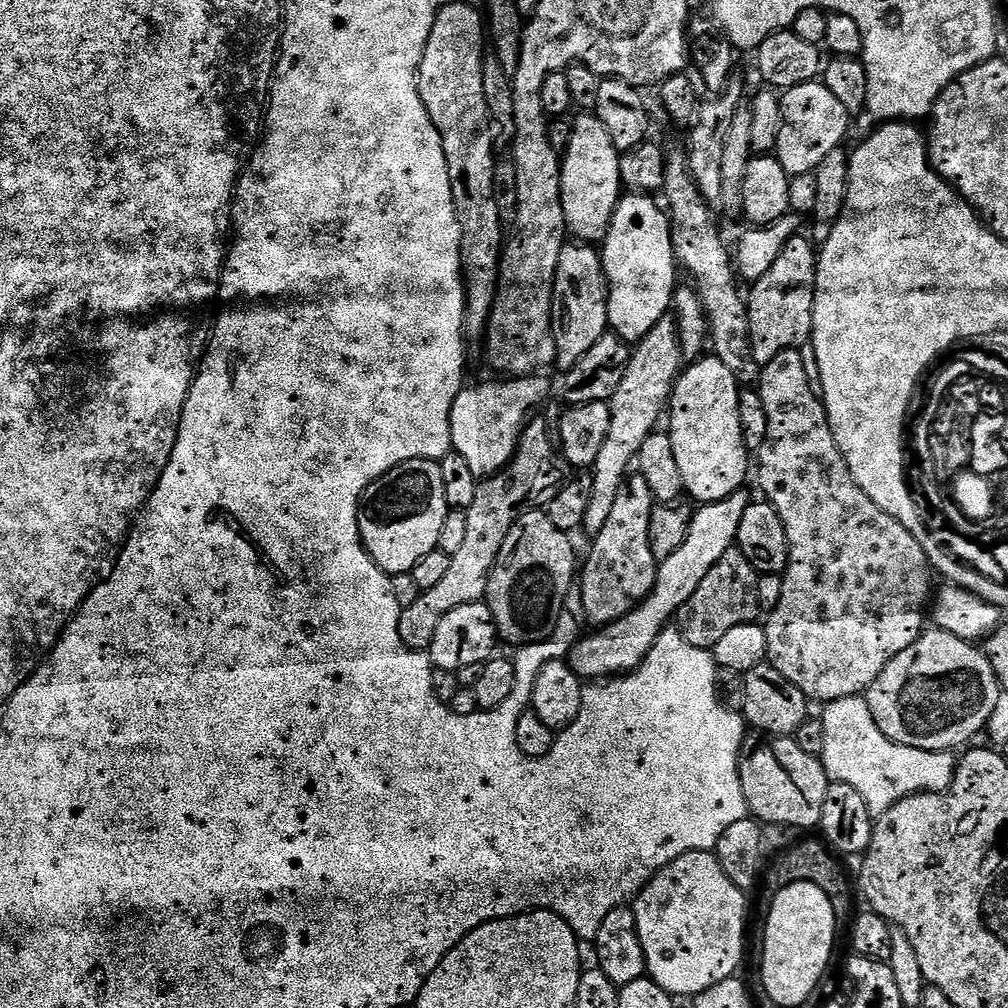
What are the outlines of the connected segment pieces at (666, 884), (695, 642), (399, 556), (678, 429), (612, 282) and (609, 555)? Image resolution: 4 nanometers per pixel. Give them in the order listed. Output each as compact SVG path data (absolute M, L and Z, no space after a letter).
M711 851L687 852L674 862L667 864L665 868L661 868L634 900L638 938L642 942L642 950L646 954L647 975L650 979L658 986L662 986L662 990L669 992L673 998L680 998L680 996L694 998L702 990L708 990L710 986L714 986L718 982L735 977L737 975L736 967L739 966L740 959L744 956L744 900L746 900L746 893L738 886L734 886L734 882L730 882L730 878L726 878L726 870L722 870L718 858Z
M735 546L728 548L714 566L710 566L706 578L698 582L698 590L686 598L686 602L676 611L675 627L680 629L682 638L690 646L711 648L723 638L734 626L755 624L761 619L762 611L758 600L759 575L755 566Z
M407 460L379 476L362 494L358 514L360 541L373 562L389 577L411 572L414 562L426 558L426 554L440 546L438 534L442 534L442 522L446 522L449 511L439 463L435 460Z
M715 358L689 363L672 389L666 431L670 442L674 442L674 458L682 473L685 493L693 501L700 500L696 502L701 505L718 502L745 487L750 453L742 438L742 422L738 422L740 389L734 374Z
M628 194L621 199L620 205L614 210L614 218L608 227L608 234L602 241L602 259L604 261L604 277L608 279L608 327L616 335L621 336L623 340L635 342L642 339L646 334L650 334L650 330L654 330L662 317L669 315L670 309L674 304L674 297L678 287L676 281L676 268L678 272L678 261L674 250L672 249L672 221L669 220L667 211L663 207L660 208L655 204L653 197L648 194Z
M632 474L625 479L624 485L618 490L618 498L614 498L614 507L610 510L610 518L606 518L606 526L602 526L602 530L591 541L592 549L588 552L588 561L583 561L582 571L578 576L578 584L580 580L580 604L584 607L584 616L592 623L592 626L603 626L606 624L612 624L618 618L622 618L630 611L631 608L636 607L649 596L652 592L652 587L656 584L656 569L658 567L658 561L654 558L654 554L650 554L650 514L652 513L652 505L657 503L654 498L654 494L650 490L649 484L646 483L646 478L642 478L639 474Z

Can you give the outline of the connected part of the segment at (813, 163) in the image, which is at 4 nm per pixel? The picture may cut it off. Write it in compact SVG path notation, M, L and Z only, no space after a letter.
M823 82L799 84L787 89L780 96L782 106L782 134L778 134L776 159L782 162L789 177L815 172L818 162L830 154L830 150L841 147L848 132L850 115L838 98Z

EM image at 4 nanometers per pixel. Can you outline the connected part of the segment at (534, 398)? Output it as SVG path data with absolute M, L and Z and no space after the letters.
M533 374L519 378L496 378L500 380L488 380L485 384L465 386L454 398L452 413L450 414L450 430L452 431L453 449L460 455L464 455L467 465L478 478L487 478L499 472L508 464L516 452L516 444L520 440L520 433L529 419L531 408L536 408L548 396L547 375Z

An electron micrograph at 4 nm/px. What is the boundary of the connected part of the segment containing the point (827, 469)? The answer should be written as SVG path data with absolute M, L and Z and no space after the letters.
M791 348L778 354L778 358L774 358L774 362L761 367L758 381L758 391L762 403L766 406L766 418L768 419L766 442L760 447L758 453L760 488L768 495L765 496L767 503L772 504L778 518L782 518L782 526L786 526L786 538L788 539L788 567L782 573L782 596L772 612L767 613L764 629L768 647L767 663L772 664L778 670L778 674L782 674L782 678L794 682L794 686L798 686L798 690L802 690L802 694L809 700L827 702L867 693L874 678L878 678L878 674L882 674L882 670L886 670L888 663L894 658L898 658L898 654L902 654L902 650L906 650L906 646L914 646L914 642L926 627L924 616L926 620L926 609L929 607L930 597L934 592L934 587L932 588L934 572L928 563L928 555L922 550L918 538L914 538L914 534L910 534L910 530L906 530L906 526L902 526L902 522L890 518L890 514L886 514L881 508L874 506L874 502L870 502L866 490L862 490L862 486L858 486L858 482L854 482L854 478L850 474L850 466L846 466L846 458L842 458L842 450L838 450L838 442L830 430L824 401L814 387L809 361L808 364L804 361L802 353L803 351Z

